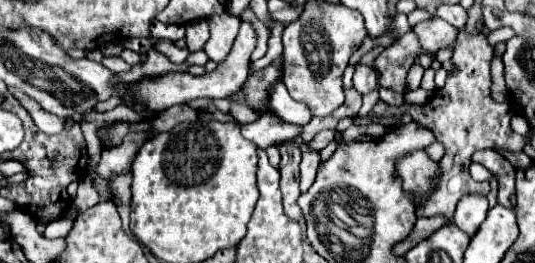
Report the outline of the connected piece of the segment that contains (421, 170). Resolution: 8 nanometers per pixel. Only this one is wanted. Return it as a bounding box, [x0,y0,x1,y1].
[397,150,437,202]

